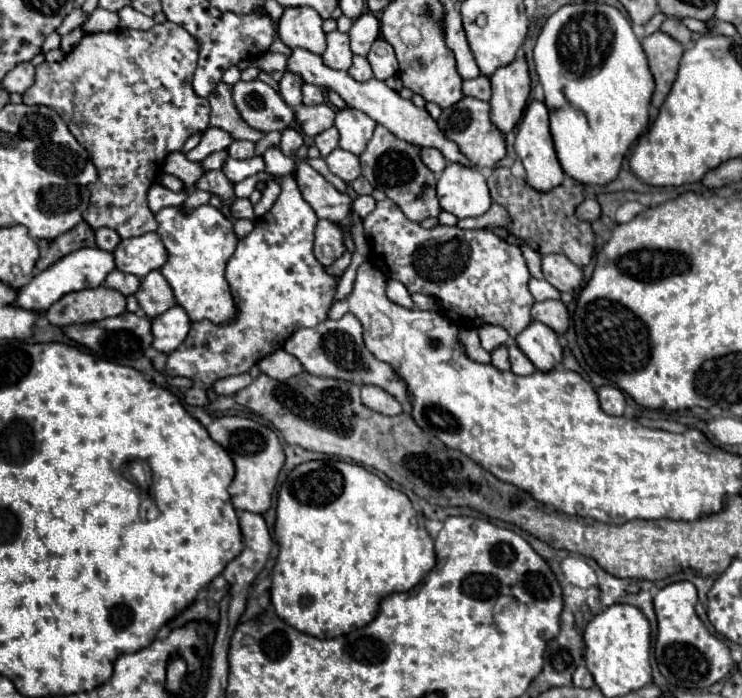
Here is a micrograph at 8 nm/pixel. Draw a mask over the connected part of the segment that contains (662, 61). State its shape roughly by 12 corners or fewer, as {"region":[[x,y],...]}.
{"region":[[656,31],[642,41],[656,79],[652,105],[664,103],[684,47]]}

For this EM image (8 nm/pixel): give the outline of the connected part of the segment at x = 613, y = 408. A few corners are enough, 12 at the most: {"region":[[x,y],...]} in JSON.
{"region":[[614,385],[598,389],[600,407],[608,415],[622,415],[626,399]]}

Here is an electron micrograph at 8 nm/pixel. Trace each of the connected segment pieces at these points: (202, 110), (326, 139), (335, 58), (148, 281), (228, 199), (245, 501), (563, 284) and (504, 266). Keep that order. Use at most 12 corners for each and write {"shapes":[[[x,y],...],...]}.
{"shapes":[[[176,23],[84,35],[22,93],[88,149],[84,221],[156,231],[146,193],[208,129]],[[336,127],[314,137],[320,155],[326,157],[338,147]],[[342,31],[326,35],[322,55],[332,69],[348,69],[352,63],[350,37]],[[160,271],[142,279],[136,299],[150,319],[176,305]],[[206,171],[190,189],[208,191],[222,201],[230,219],[232,183],[218,171]],[[246,417],[206,429],[236,465],[238,511],[272,505],[284,451],[276,433]],[[542,255],[544,279],[576,291],[582,269],[564,255]],[[384,199],[374,257],[454,325],[532,323],[518,245],[490,229],[422,229]]]}

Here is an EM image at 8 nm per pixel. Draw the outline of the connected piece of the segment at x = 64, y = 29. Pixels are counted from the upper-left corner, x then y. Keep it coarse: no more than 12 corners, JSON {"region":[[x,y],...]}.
{"region":[[80,9],[74,11],[62,21],[56,31],[66,35],[72,29],[80,27],[86,21]]}

